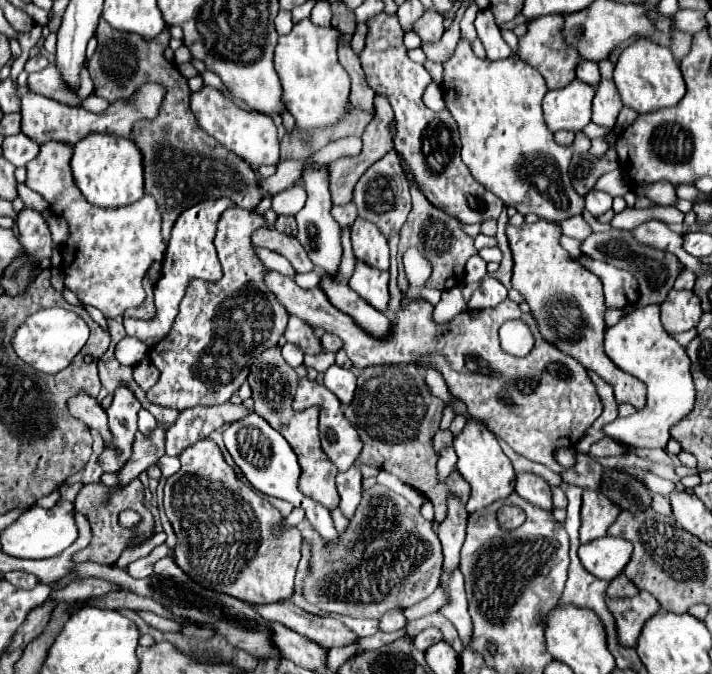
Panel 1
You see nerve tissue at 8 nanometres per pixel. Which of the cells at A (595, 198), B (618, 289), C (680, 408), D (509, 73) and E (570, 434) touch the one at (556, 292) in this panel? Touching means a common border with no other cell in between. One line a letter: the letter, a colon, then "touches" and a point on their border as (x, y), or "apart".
A: apart
B: touches (596, 275)
C: touches (624, 371)
D: touches (548, 220)
E: touches (555, 343)

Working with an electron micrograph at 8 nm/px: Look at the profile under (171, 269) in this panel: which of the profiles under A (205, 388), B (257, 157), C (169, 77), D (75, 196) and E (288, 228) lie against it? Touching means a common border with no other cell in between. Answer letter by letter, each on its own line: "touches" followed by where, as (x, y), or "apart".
A: touches (199, 278)
B: apart
C: touches (195, 205)
D: touches (166, 251)
E: apart

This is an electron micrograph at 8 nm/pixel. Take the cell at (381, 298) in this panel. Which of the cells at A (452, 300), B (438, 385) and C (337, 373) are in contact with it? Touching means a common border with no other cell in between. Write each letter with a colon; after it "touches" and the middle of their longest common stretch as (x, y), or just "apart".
A: apart
B: apart
C: apart

